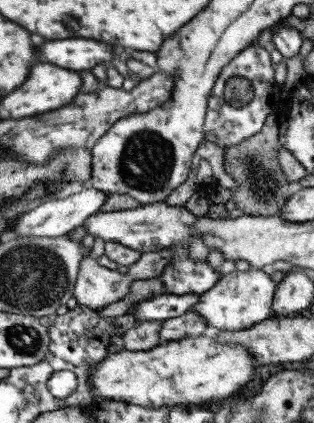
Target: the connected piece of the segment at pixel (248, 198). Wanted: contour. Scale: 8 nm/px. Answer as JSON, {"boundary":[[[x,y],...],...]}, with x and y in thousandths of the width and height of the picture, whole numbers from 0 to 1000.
{"boundary":[[[885,260],[863,262],[841,296],[809,322],[780,326],[755,345],[736,345],[713,359],[713,402],[736,414],[755,442],[732,444],[742,478],[780,508],[863,513],[889,508],[895,489],[939,449],[885,381],[892,298]]]}

